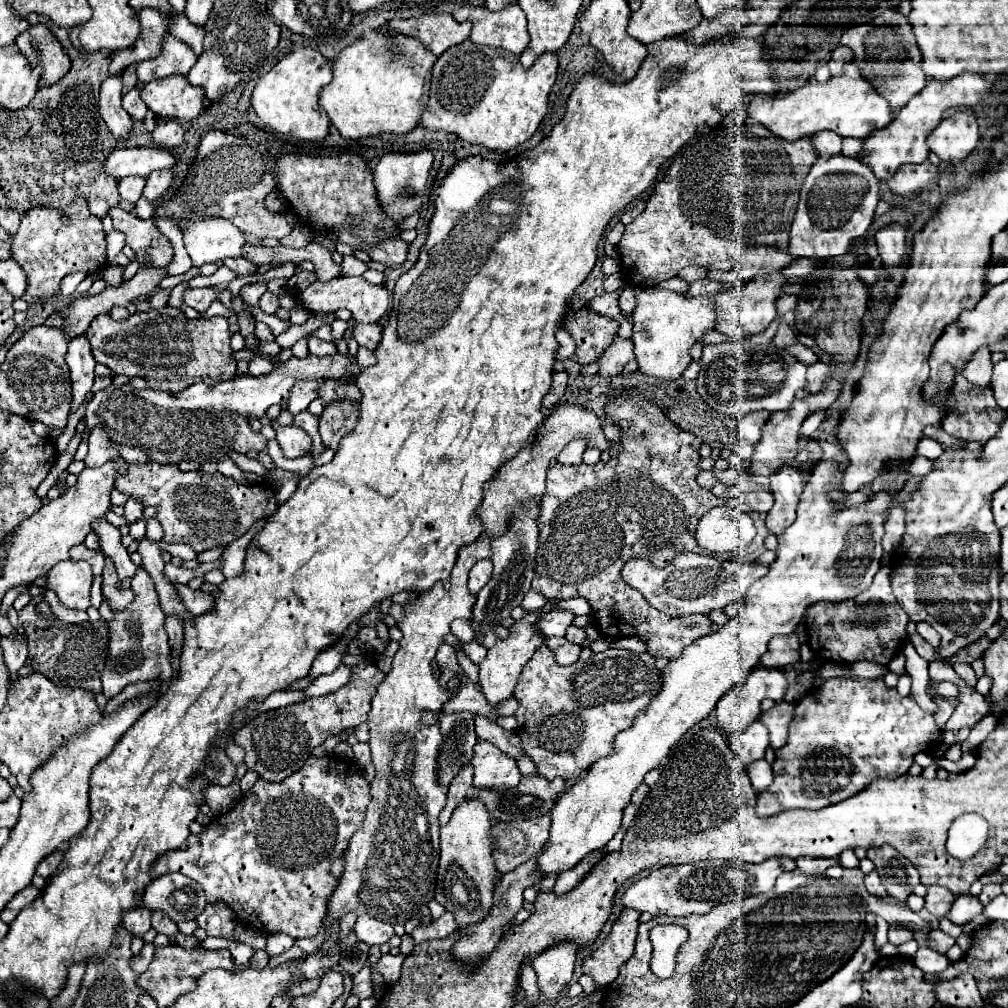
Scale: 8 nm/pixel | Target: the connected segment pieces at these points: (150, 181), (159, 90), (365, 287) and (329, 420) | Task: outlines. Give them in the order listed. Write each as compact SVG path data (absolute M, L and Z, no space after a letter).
M160 169L160 171L154 171L146 177L146 187L144 187L144 197L148 201L156 201L162 193L166 193L166 189L170 187L172 183L172 173L170 169Z
M172 75L146 83L142 89L142 101L156 117L190 121L202 111L204 93L200 87L190 85L186 77Z
M334 277L330 281L314 281L302 293L298 293L298 303L314 313L334 313L338 309L348 309L352 317L360 323L376 323L390 305L390 293L384 285L372 285L364 277Z
M340 399L332 401L324 407L320 415L320 437L322 443L338 451L342 437L350 435L360 421L360 401L350 401L350 399Z

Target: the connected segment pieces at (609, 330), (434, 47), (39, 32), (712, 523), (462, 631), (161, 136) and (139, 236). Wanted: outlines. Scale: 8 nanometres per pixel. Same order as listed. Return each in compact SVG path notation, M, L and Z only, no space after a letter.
M580 309L574 313L574 319L564 323L564 327L576 341L576 361L588 365L608 349L620 323L610 317L590 313L588 309Z
M422 15L412 19L394 19L388 23L388 31L396 31L406 37L418 39L432 55L440 57L452 45L468 39L470 23L458 23L452 15Z
M44 23L28 27L24 33L20 33L16 37L16 45L32 67L42 67L42 85L52 85L60 81L70 69L68 55Z
M716 507L702 517L696 529L696 541L708 553L744 551L754 539L756 529L748 513L732 507Z
M455 619L451 623L452 633L464 643L469 643L474 638L471 622L464 619Z
M176 121L160 123L160 125L156 125L156 129L152 131L152 141L154 141L156 147L172 151L174 147L182 145L182 141L184 141L184 129L182 129Z
M112 207L108 215L114 223L114 229L126 235L126 241L138 255L140 265L150 261L154 267L166 267L172 261L170 241L154 227L150 219L142 221L134 217L134 213L126 213L118 207Z

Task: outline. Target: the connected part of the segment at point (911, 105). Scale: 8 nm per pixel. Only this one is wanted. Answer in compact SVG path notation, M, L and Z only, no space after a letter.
M962 73L948 81L930 79L926 83L926 87L916 97L912 97L906 107L902 107L902 111L896 115L896 119L890 125L886 125L884 129L874 129L868 135L868 139L864 143L864 155L860 159L866 165L870 165L870 169L876 173L878 179L886 181L888 177L892 177L892 173L896 173L896 169L900 165L926 161L928 133L932 133L932 129L940 123L942 113L946 109L950 109L950 107L976 109L990 97L992 97L992 83L984 75L978 75L978 73Z

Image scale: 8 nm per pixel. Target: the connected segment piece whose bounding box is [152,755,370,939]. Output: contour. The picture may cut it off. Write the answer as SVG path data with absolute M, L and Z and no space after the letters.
M328 755L310 757L300 771L282 783L258 779L232 811L212 819L200 835L190 835L186 851L164 853L164 857L152 865L152 877L180 871L202 885L208 903L224 901L242 925L270 933L286 933L294 939L314 937L326 913L324 901L328 901L328 893L332 885L336 885L336 877L340 877L340 853L344 853L348 837L362 825L364 817L360 815L366 809L368 797L368 781L356 763Z

